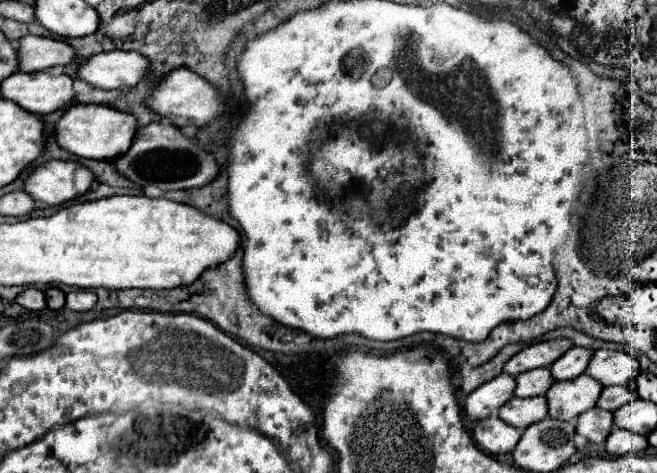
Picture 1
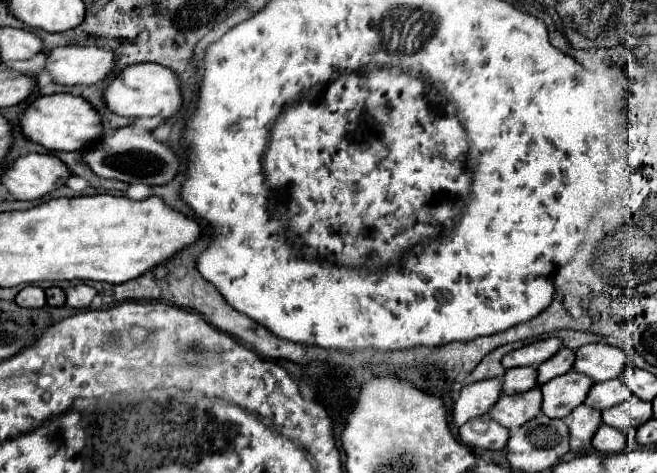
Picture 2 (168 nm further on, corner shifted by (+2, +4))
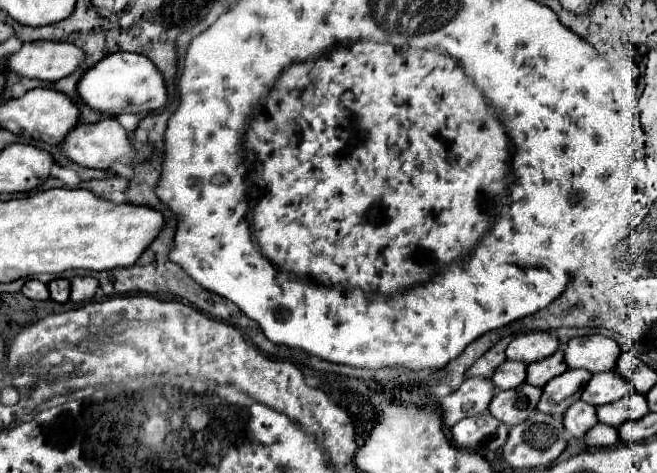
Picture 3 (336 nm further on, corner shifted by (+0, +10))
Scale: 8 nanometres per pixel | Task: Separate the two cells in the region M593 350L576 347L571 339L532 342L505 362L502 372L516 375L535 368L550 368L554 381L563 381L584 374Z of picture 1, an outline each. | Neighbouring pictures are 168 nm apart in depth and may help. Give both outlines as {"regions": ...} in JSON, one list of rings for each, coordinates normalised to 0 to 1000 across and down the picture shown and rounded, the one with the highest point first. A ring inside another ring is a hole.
{"regions":[[[[861,715],[805,725],[795,742],[769,765],[764,786],[782,799],[807,780],[839,778],[839,772],[869,734],[874,734],[872,721]]],[[[869,734],[865,742],[851,755],[842,772],[837,786],[843,805],[857,805],[881,797],[889,791],[890,780],[900,761],[903,740],[889,738],[889,734]]]]}

